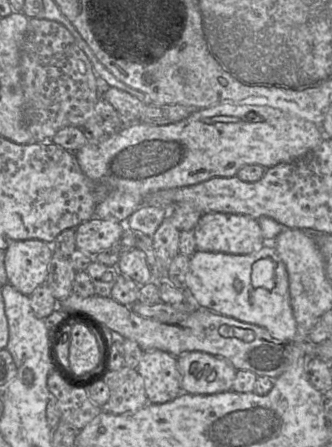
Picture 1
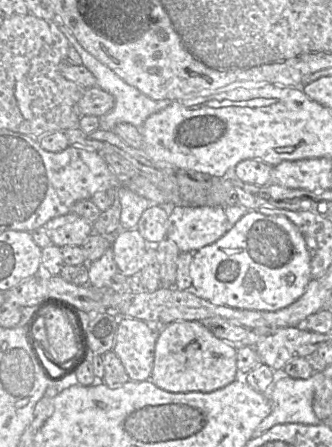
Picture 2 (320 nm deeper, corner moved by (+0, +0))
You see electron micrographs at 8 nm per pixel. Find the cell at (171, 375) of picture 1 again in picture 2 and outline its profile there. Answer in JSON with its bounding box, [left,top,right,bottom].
[113,317,158,380]

